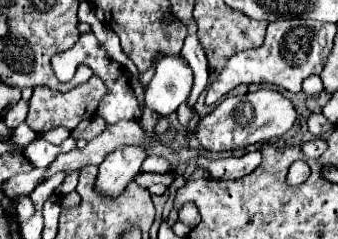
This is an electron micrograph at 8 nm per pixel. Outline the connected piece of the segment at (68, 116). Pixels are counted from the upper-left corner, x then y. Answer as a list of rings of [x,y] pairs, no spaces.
[[[92,77],[88,83],[82,83],[68,93],[50,91],[48,87],[36,87],[34,95],[28,101],[30,111],[28,111],[26,123],[36,133],[44,133],[44,131],[50,131],[54,127],[66,127],[68,131],[72,131],[82,119],[94,119],[98,115],[98,103],[104,97],[104,93],[106,93],[106,87],[98,77]]]

